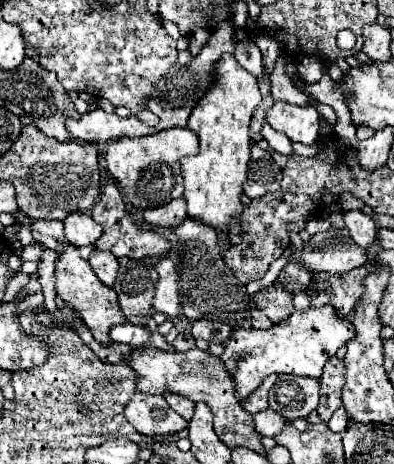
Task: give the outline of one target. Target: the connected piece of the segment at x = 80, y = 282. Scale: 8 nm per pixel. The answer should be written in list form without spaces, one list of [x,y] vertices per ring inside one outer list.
[[[65,246],[65,250],[61,252],[61,256],[57,258],[55,262],[55,276],[57,276],[57,282],[55,282],[55,288],[57,288],[57,294],[63,302],[67,302],[85,322],[85,326],[93,332],[95,340],[101,342],[103,346],[111,346],[111,338],[109,338],[109,330],[115,326],[115,324],[123,324],[127,322],[127,318],[123,316],[123,310],[119,306],[119,300],[117,300],[117,294],[113,288],[107,288],[103,282],[99,282],[99,278],[93,274],[93,268],[87,260],[83,260],[79,256],[79,250],[75,246]]]

